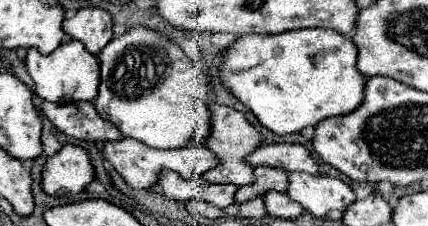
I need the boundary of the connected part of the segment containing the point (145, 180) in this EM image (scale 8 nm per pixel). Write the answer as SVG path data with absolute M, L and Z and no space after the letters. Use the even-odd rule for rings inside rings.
M120 139L120 141L106 143L104 145L104 159L108 159L112 163L112 167L122 175L122 179L132 189L156 187L158 175L164 169L176 171L184 179L196 179L220 163L218 157L206 145L190 145L190 147L182 147L182 149L152 149L152 147L148 147L140 141L134 141L134 139Z

